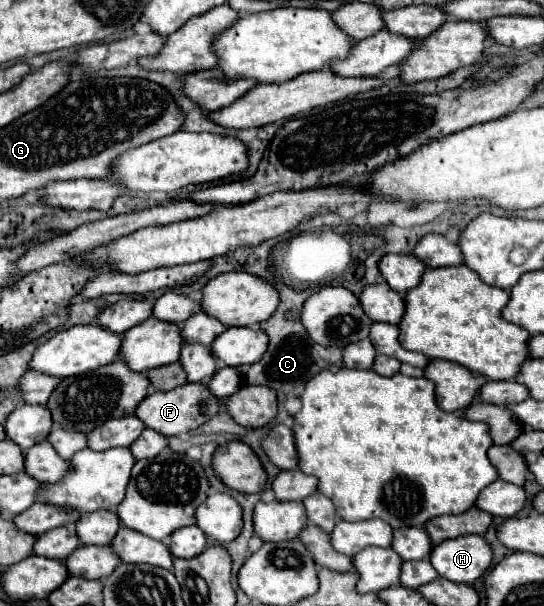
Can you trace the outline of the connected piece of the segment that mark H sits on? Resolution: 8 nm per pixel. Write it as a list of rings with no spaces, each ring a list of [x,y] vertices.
[[[457,536],[437,544],[431,552],[433,568],[451,582],[473,584],[491,566],[493,552],[483,536]]]

